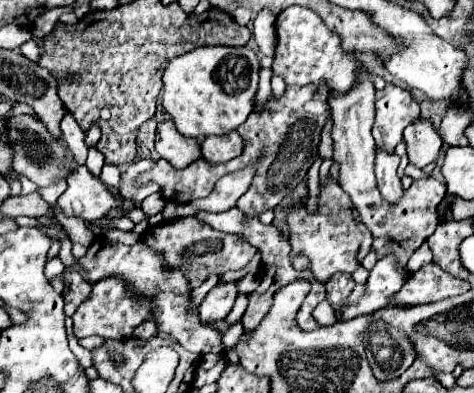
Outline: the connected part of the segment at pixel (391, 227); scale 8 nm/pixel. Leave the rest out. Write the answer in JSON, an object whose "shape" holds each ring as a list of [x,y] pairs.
{"shape":[[[362,68],[362,74],[358,74],[358,86],[354,86],[344,96],[334,96],[328,100],[328,106],[332,110],[332,140],[334,140],[334,162],[340,168],[340,186],[350,196],[352,204],[358,208],[362,222],[372,232],[372,250],[376,252],[378,260],[386,254],[392,254],[400,266],[400,270],[406,274],[406,280],[410,278],[408,260],[410,256],[422,246],[422,242],[434,234],[438,226],[438,214],[436,206],[442,202],[446,194],[446,184],[434,180],[432,176],[426,176],[422,180],[414,180],[410,190],[402,194],[398,202],[386,202],[376,186],[374,176],[374,138],[370,134],[370,128],[374,124],[374,84],[370,82],[368,70]]]}

